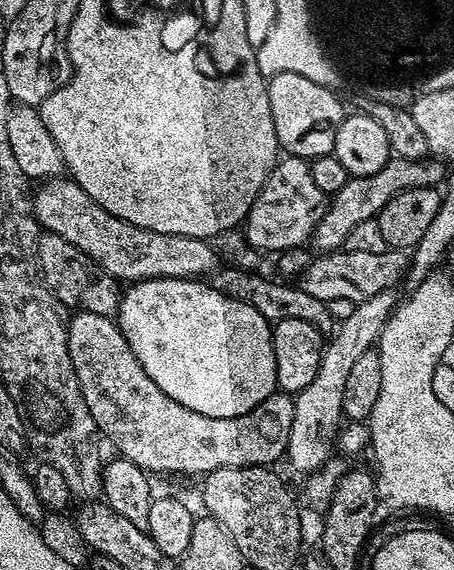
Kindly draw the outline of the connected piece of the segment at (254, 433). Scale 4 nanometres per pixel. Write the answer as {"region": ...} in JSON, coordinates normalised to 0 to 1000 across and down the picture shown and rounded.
{"region":[[[167,547],[150,561],[148,593],[152,630],[161,630],[161,651],[170,651],[170,672],[178,672],[178,693],[187,693],[187,714],[196,714],[196,728],[205,728],[211,754],[233,772],[238,767],[253,779],[251,793],[260,800],[302,812],[302,819],[311,819],[326,832],[454,833],[504,819],[597,819],[608,814],[604,809],[612,802],[617,807],[630,796],[637,756],[645,749],[650,698],[643,691],[608,686],[593,693],[593,700],[584,700],[540,728],[522,728],[513,735],[469,735],[460,728],[416,721],[416,714],[399,714],[390,700],[372,700],[372,693],[363,693],[363,686],[355,686],[355,679],[346,679],[346,672],[337,672],[337,665],[319,658],[319,644],[302,637],[302,623],[293,623],[284,602],[262,582],[262,572],[247,558],[211,549]]]}

